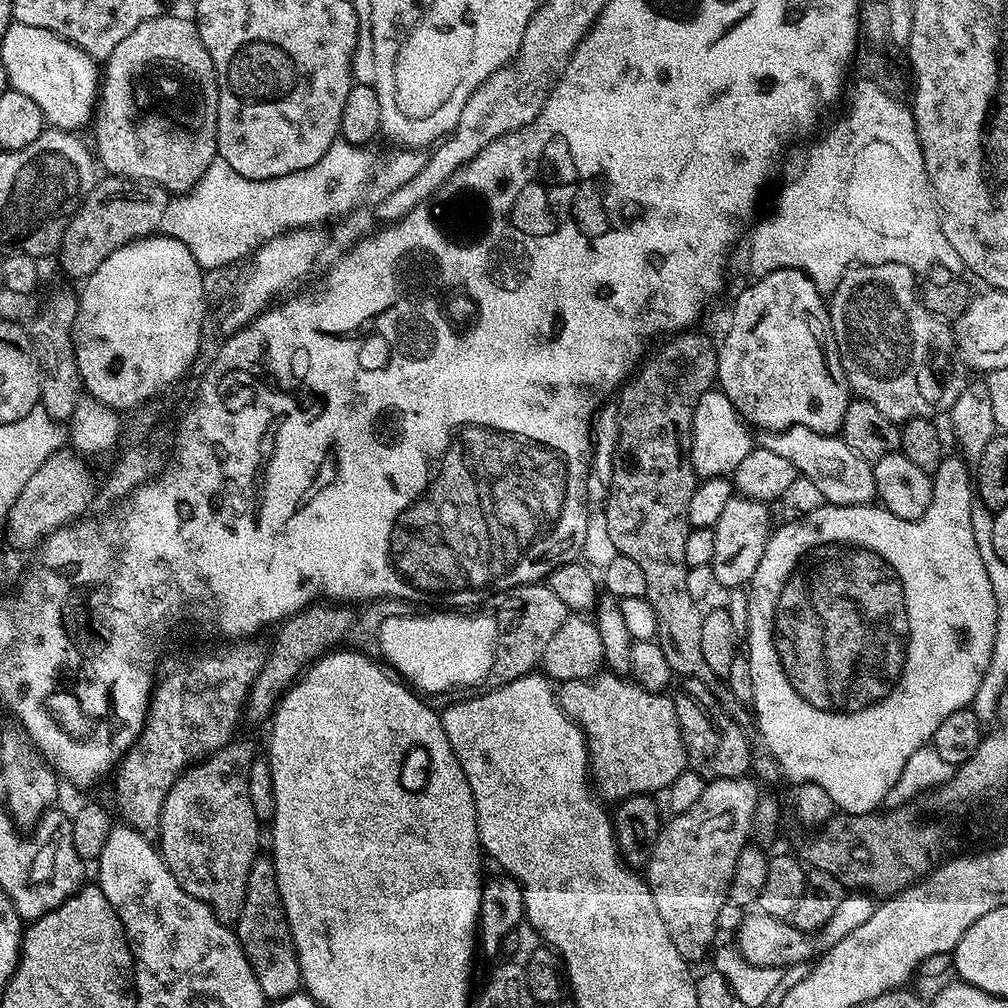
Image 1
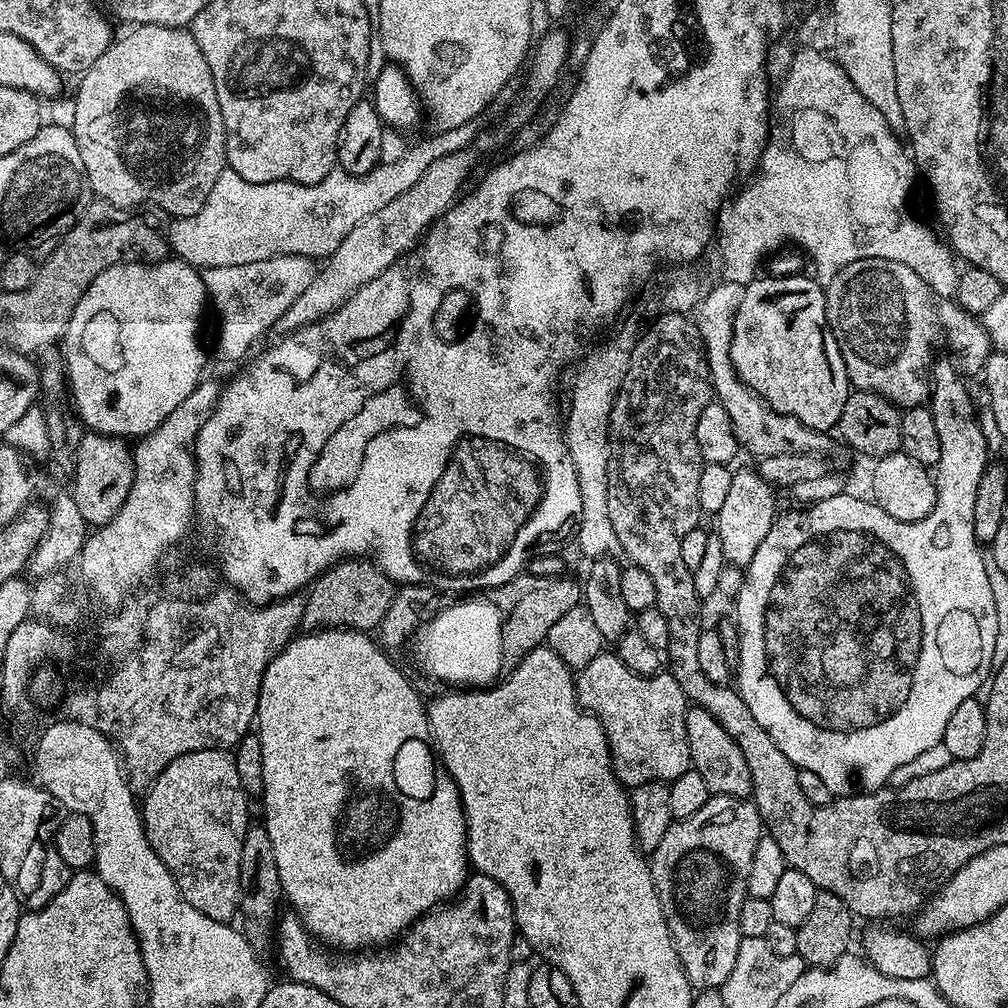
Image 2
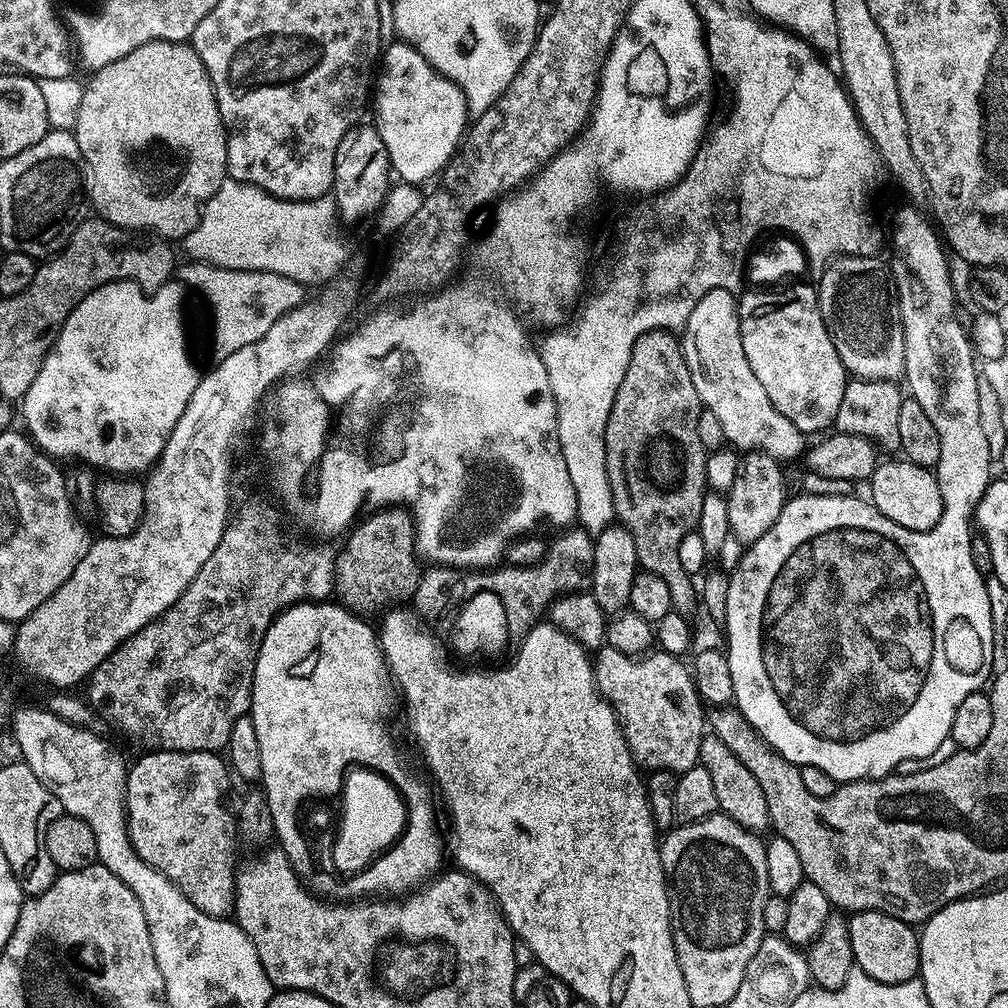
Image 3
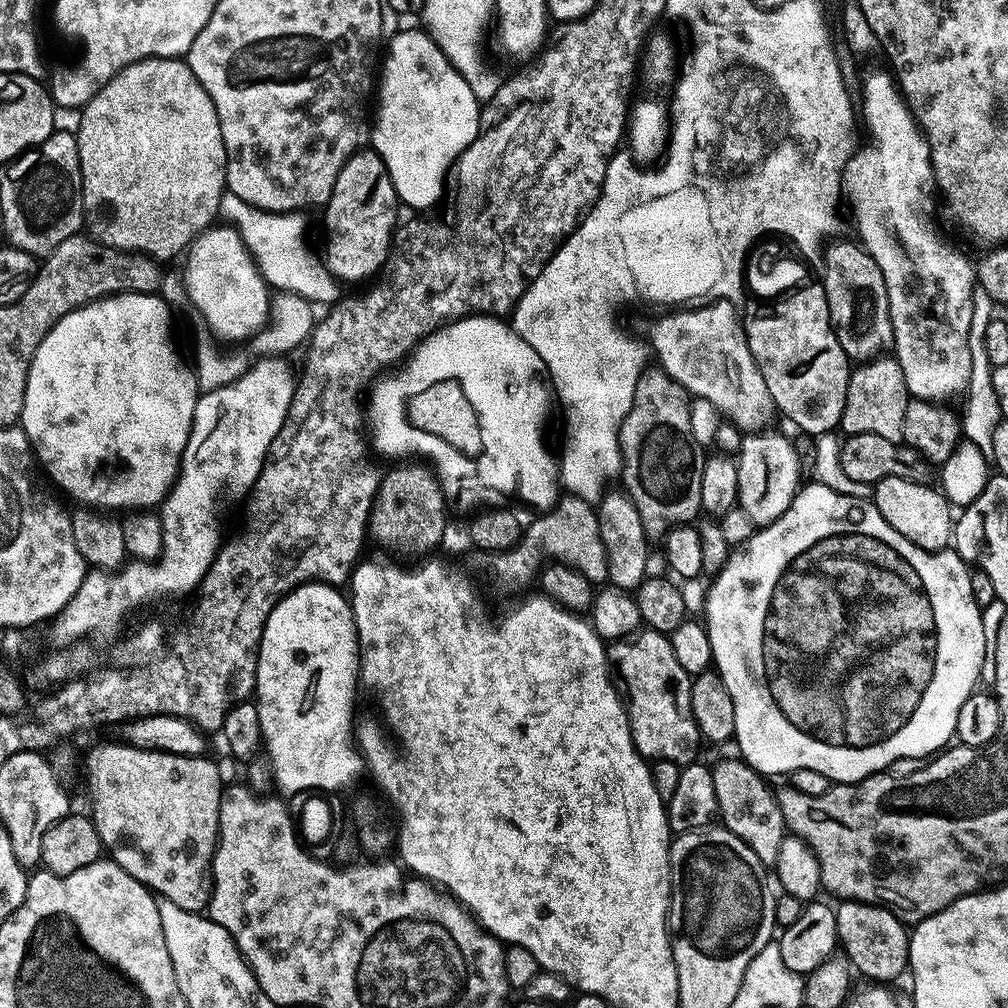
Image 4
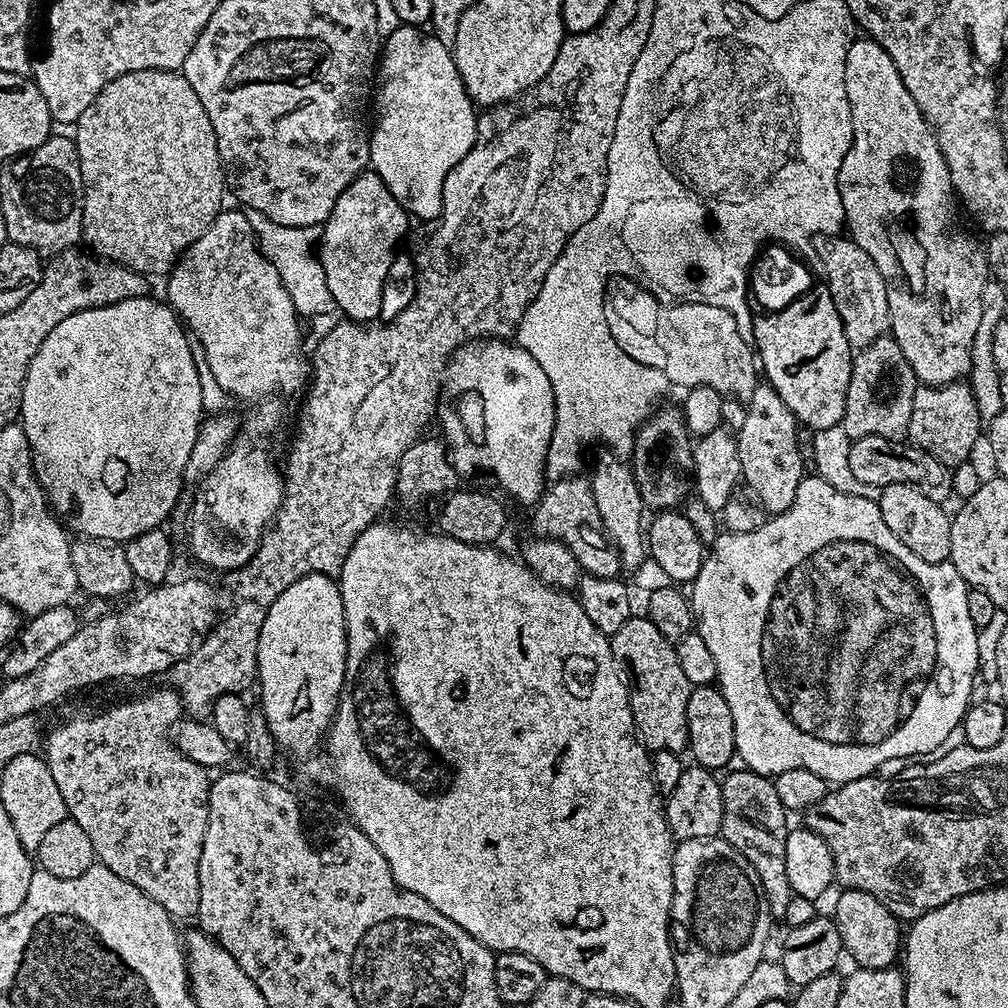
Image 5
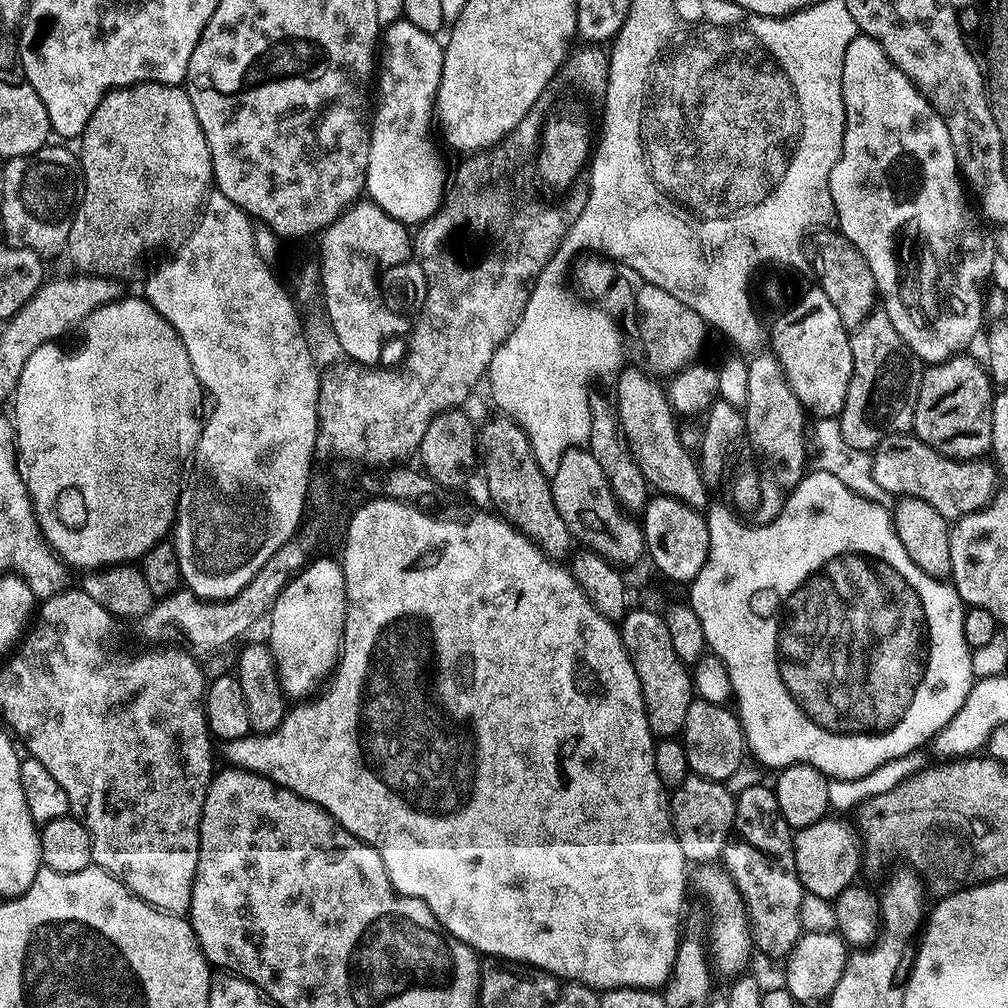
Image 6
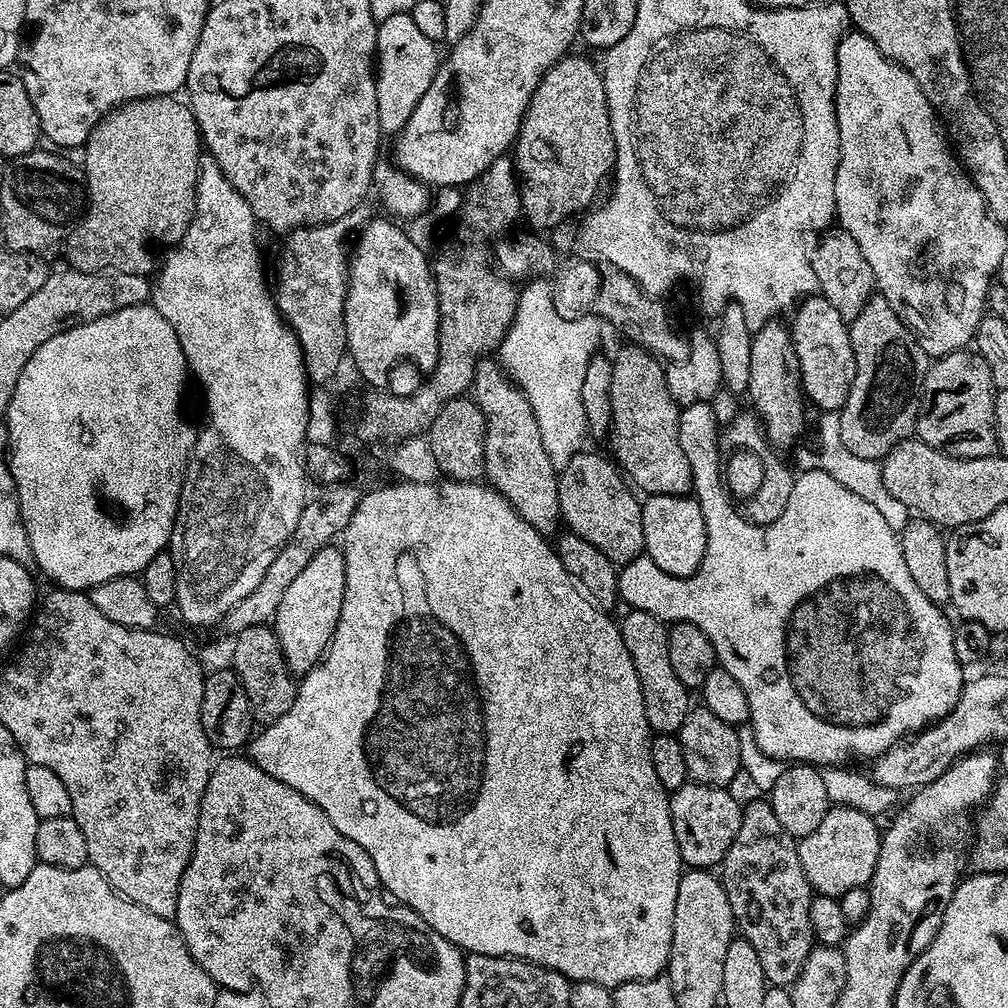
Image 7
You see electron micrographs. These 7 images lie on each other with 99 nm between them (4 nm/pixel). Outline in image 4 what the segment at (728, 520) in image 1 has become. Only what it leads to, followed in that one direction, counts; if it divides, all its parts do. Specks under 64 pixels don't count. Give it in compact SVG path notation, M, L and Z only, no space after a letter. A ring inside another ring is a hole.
M772 430L748 434L743 437L735 463L738 508L749 517L753 525L773 524L790 506L802 484L800 456L795 446L786 437L775 436Z

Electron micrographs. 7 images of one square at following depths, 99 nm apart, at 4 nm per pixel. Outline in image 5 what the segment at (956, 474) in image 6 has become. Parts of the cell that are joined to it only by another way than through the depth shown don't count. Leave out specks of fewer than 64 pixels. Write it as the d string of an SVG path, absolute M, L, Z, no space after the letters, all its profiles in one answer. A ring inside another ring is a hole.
M867 436L851 441L849 450L850 469L861 482L885 488L891 484L915 484L934 502L944 504L947 496L953 495L953 469L948 468L938 458L926 454L926 450L917 448L904 440L887 440L877 436Z

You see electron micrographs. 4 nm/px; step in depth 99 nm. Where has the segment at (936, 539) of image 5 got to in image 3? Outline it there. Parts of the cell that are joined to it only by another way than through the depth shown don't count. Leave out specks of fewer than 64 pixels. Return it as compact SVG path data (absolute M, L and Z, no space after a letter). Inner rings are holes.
M897 458L885 464L884 461L877 463L870 477L871 484L871 504L886 518L890 518L890 522L906 526L906 530L925 532L936 525L938 518L942 518L942 490L938 490L935 471Z

